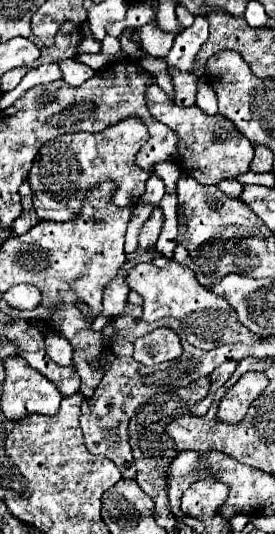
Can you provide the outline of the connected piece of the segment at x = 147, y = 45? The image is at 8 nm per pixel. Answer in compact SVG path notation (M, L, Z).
M155 23L143 25L137 33L139 33L141 49L151 57L165 57L165 53L169 53L175 39L175 35L163 33L161 29L157 29Z

